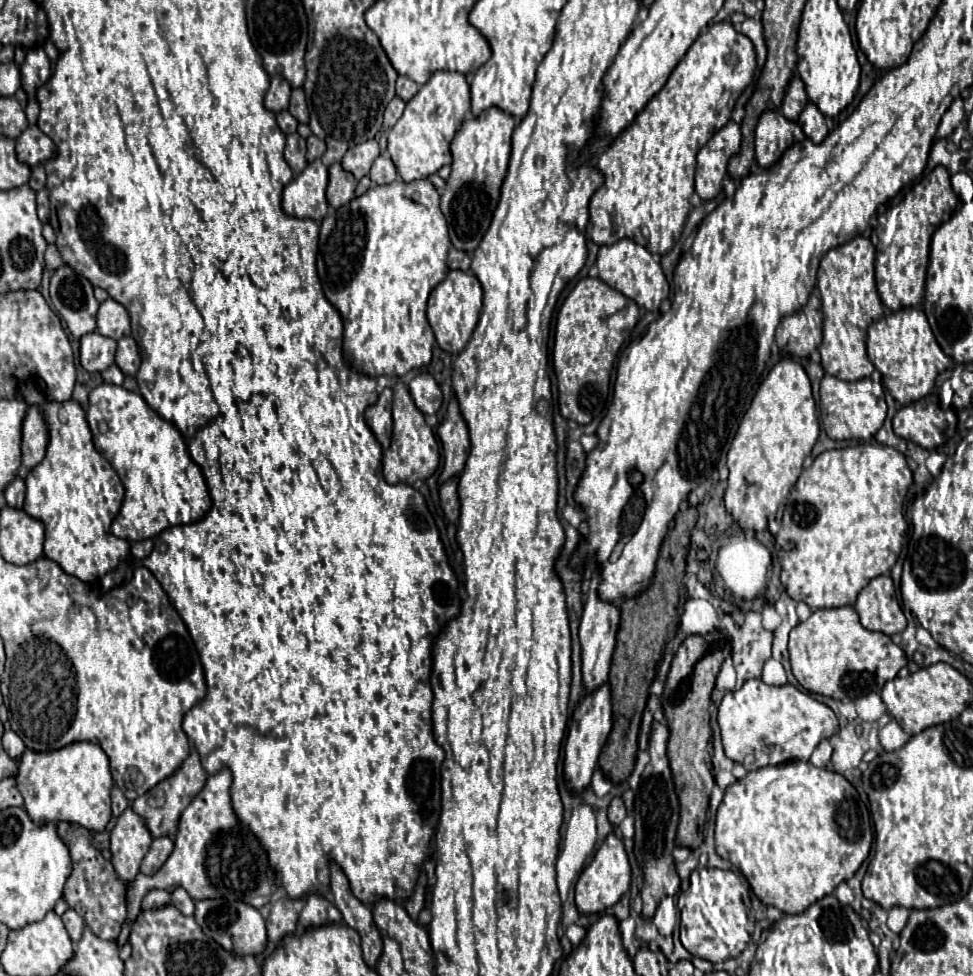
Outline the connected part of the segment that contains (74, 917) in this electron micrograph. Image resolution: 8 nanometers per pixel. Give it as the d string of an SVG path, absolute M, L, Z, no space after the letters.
M67 909L61 919L63 919L63 925L65 925L71 941L77 943L81 939L81 933L83 933L83 919L73 909Z

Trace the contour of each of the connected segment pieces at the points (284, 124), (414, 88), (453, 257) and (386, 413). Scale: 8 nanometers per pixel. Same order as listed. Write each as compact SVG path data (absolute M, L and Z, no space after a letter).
M279 111L279 113L277 113L277 125L281 127L281 131L283 131L285 135L297 131L297 119L295 119L289 111Z
M399 77L397 79L397 97L403 99L405 103L409 99L413 99L413 95L419 91L419 85L415 81L411 81L409 77Z
M449 249L449 259L447 259L447 263L449 263L449 269L461 269L461 271L469 271L469 263L471 263L471 259L469 259L469 255L465 253L465 251L459 251L459 249Z
M387 387L379 395L377 403L367 407L365 411L365 421L371 427L373 435L381 443L383 449L389 447L391 435L393 435L393 417L391 417L391 407L393 407L393 389Z

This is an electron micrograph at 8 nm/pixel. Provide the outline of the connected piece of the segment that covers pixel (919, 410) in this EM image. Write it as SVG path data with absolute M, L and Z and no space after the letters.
M937 393L901 407L892 419L893 431L899 437L913 441L927 451L933 451L945 443L945 429L955 427L956 424L955 410L941 408Z

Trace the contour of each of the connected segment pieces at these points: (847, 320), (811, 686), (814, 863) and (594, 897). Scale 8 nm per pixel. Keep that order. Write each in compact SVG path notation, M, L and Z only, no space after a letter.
M855 237L845 245L831 249L819 265L817 287L821 291L823 303L823 343L819 345L821 367L825 373L843 379L857 381L863 377L871 377L873 363L867 357L867 327L873 321L869 313L883 313L883 303L879 299L873 275L875 263L875 247L865 237Z
M853 607L815 611L791 631L789 653L793 675L807 691L839 701L855 701L861 695L881 693L883 685L895 679L899 669L907 665L903 649L891 637L863 629Z
M821 743L817 747L817 751L813 753L811 761L791 761L791 763L781 763L781 765L769 765L769 767L761 767L761 769L755 769L755 771L749 771L743 779L735 781L733 785L729 785L725 789L725 799L721 801L719 809L717 809L717 825L715 825L715 847L717 847L717 855L731 861L743 875L745 879L749 881L753 893L767 905L775 905L779 907L783 913L803 913L803 909L807 909L807 905L811 905L813 901L819 901L823 899L825 895L833 893L833 889L841 883L841 881L847 881L855 875L855 871L861 867L861 863L867 859L869 851L871 851L871 841L873 841L873 831L871 831L871 823L867 819L867 813L865 809L857 809L859 807L859 801L855 799L855 795L851 795L851 791L855 791L855 787L839 773L835 771L829 771L829 769L821 769L825 767L827 763L821 759L821 747L827 747L827 743Z
M609 833L601 843L601 847L597 849L597 853L593 855L591 863L581 871L577 879L577 885L575 885L577 909L589 915L589 913L599 913L599 911L605 911L607 907L613 907L619 901L619 897L629 889L629 881L631 881L631 865L629 865L625 845L615 833Z

